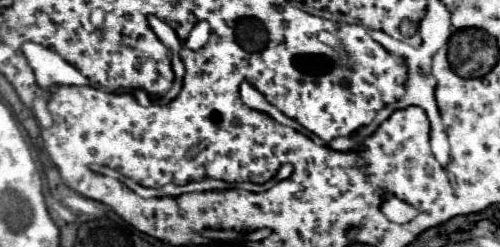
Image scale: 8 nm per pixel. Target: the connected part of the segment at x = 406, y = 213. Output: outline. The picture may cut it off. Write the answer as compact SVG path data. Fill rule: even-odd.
M389 195L389 199L381 201L381 207L383 207L383 213L395 223L407 223L419 213L413 205L397 199L395 195Z

